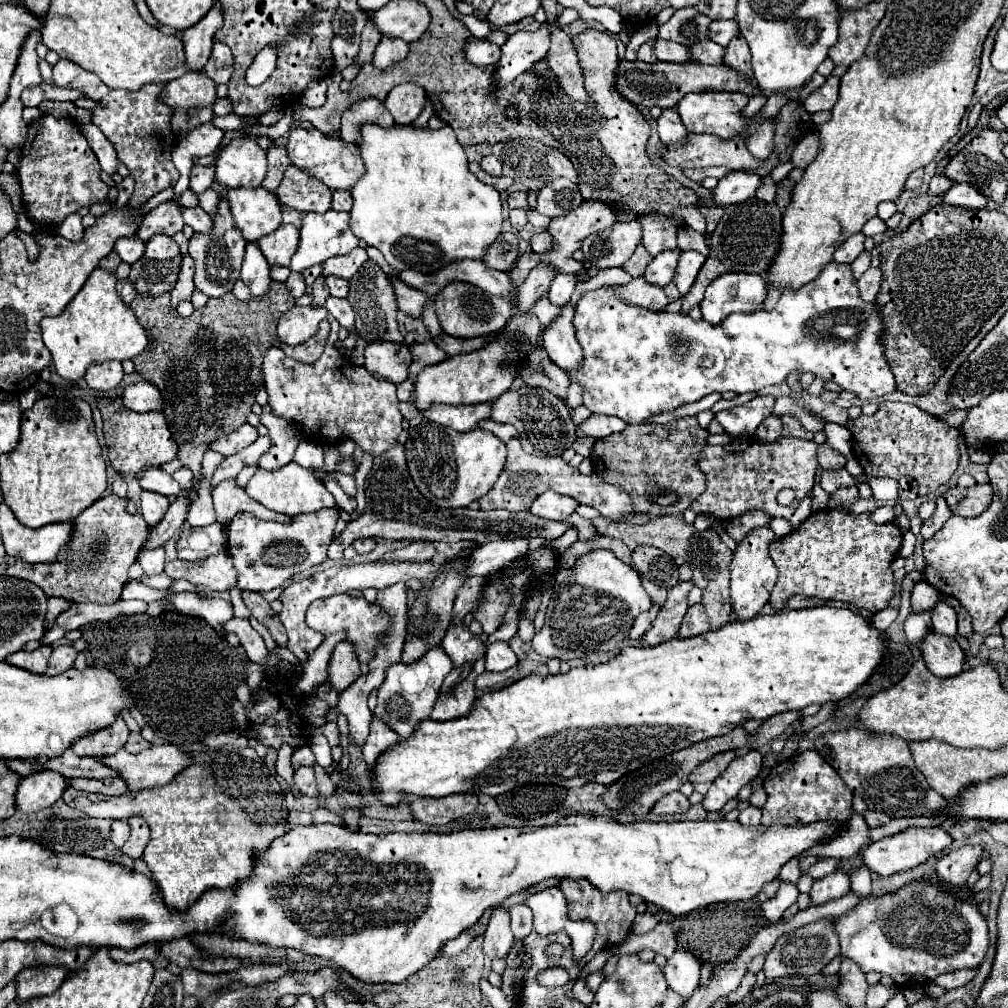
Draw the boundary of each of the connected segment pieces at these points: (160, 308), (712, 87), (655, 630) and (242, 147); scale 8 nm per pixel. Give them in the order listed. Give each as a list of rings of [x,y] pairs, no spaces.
[[[120,279],[116,287],[118,287],[118,295],[126,303],[132,301],[130,309],[136,313],[140,325],[144,329],[150,329],[150,335],[152,335],[152,341],[148,343],[148,347],[132,359],[136,365],[136,373],[140,373],[148,383],[156,385],[160,389],[160,395],[164,395],[162,413],[178,445],[178,459],[182,461],[184,467],[190,467],[194,475],[198,475],[202,469],[200,463],[202,463],[204,451],[208,449],[208,443],[238,429],[252,413],[252,405],[256,403],[256,393],[264,385],[262,359],[268,347],[276,343],[278,317],[282,317],[288,309],[294,307],[294,297],[288,293],[284,283],[274,281],[268,293],[264,293],[264,297],[250,297],[246,301],[240,301],[234,297],[234,293],[226,293],[224,297],[210,299],[206,307],[194,309],[190,317],[180,317],[170,303],[170,293],[164,293],[160,297],[140,295],[134,283],[130,283],[128,279],[124,281]]]
[[[620,61],[618,67],[618,91],[634,105],[644,107],[674,107],[684,95],[688,93],[702,93],[702,91],[740,91],[750,97],[758,95],[760,87],[756,85],[754,77],[740,77],[740,73],[732,71],[728,65],[702,65],[702,63],[642,63],[642,61]]]
[[[692,581],[678,583],[676,587],[668,589],[668,599],[660,607],[660,613],[656,617],[656,623],[652,623],[652,629],[648,629],[648,635],[640,639],[644,645],[658,645],[668,639],[674,639],[680,631],[680,623],[688,609],[688,591],[692,589]]]
[[[232,139],[216,163],[216,181],[224,187],[260,187],[266,177],[266,151],[256,139]]]

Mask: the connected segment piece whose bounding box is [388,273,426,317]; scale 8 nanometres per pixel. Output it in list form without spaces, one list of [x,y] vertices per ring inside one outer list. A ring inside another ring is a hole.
[[[388,273],[388,279],[394,287],[394,293],[396,293],[396,305],[400,311],[412,315],[412,317],[422,317],[422,305],[426,301],[426,295],[422,291],[416,291],[408,285],[404,285],[396,273]]]

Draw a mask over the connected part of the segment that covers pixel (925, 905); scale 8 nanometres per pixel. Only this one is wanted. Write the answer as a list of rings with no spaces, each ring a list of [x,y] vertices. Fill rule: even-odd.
[[[916,879],[916,881],[912,881],[912,883],[904,885],[904,887],[900,887],[898,891],[888,893],[888,895],[882,895],[882,897],[872,897],[872,895],[870,895],[870,897],[860,899],[860,903],[858,903],[854,909],[850,909],[846,915],[834,919],[834,929],[836,929],[838,937],[840,937],[840,955],[842,955],[842,957],[846,955],[846,957],[852,959],[854,963],[858,963],[864,973],[876,971],[876,973],[890,975],[890,977],[894,979],[894,983],[900,985],[900,987],[926,985],[926,983],[932,983],[932,981],[934,981],[938,975],[942,975],[942,973],[950,973],[950,971],[956,971],[956,969],[974,969],[974,967],[978,967],[978,965],[982,963],[986,951],[988,951],[988,925],[986,925],[986,919],[980,915],[980,911],[978,911],[978,907],[976,907],[974,903],[970,903],[970,901],[960,903],[960,901],[956,901],[952,895],[946,897],[942,891],[930,891],[930,887],[934,887],[934,885],[928,885],[928,881],[924,881],[924,879]],[[902,941],[914,941],[914,947],[904,947]]]

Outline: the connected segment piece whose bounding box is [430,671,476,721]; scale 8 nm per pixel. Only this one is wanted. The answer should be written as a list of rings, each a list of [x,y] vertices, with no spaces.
[[[472,671],[464,681],[460,681],[456,685],[456,689],[452,689],[452,693],[442,695],[438,693],[436,705],[432,709],[432,717],[434,721],[450,721],[456,717],[462,717],[466,713],[472,711],[474,707],[474,679],[476,679],[476,671]]]

